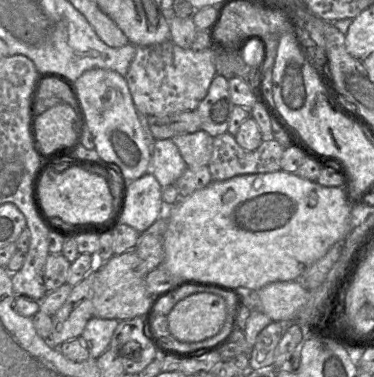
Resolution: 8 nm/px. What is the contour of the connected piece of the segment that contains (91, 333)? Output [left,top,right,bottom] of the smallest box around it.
[80,316,118,359]

